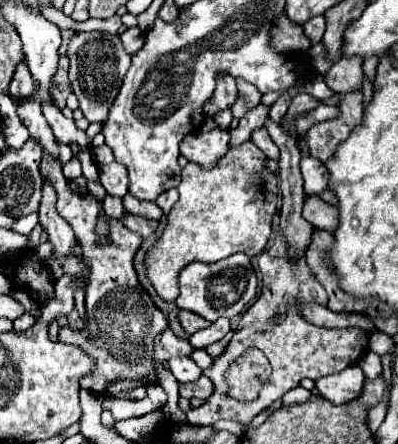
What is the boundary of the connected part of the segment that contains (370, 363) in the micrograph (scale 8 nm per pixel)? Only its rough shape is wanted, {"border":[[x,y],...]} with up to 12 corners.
{"border":[[376,352],[366,354],[358,366],[367,374],[382,373],[380,356]]}

